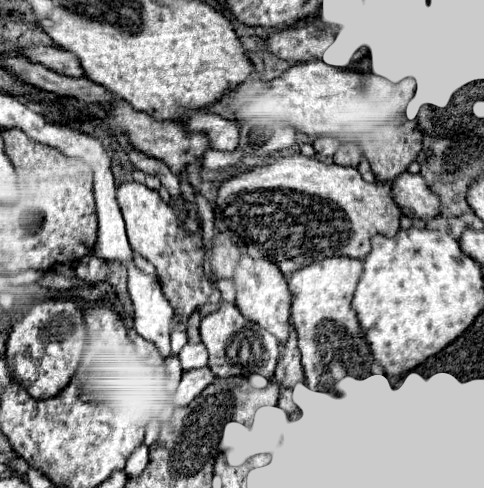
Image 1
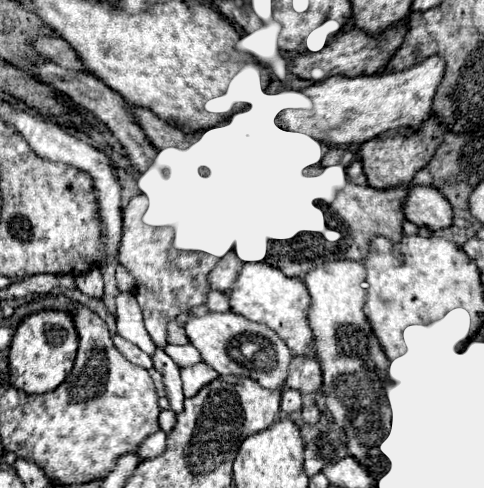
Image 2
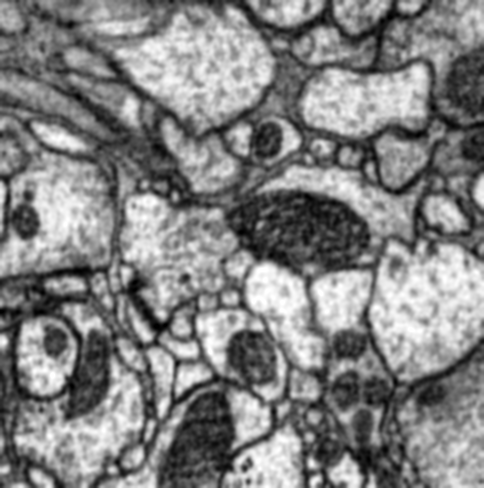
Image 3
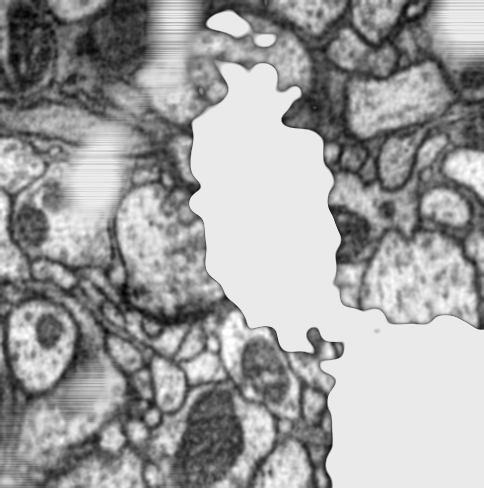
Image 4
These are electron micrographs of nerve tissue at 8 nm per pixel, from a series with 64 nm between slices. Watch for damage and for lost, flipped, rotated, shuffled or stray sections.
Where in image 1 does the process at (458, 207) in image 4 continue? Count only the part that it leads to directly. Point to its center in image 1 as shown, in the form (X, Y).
(410, 194)

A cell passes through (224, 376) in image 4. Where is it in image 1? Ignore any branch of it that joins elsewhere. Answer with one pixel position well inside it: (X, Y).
(193, 383)

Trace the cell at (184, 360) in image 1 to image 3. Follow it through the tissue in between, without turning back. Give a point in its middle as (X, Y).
(185, 352)

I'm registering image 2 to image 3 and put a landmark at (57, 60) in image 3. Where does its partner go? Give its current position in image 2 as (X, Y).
(50, 56)

